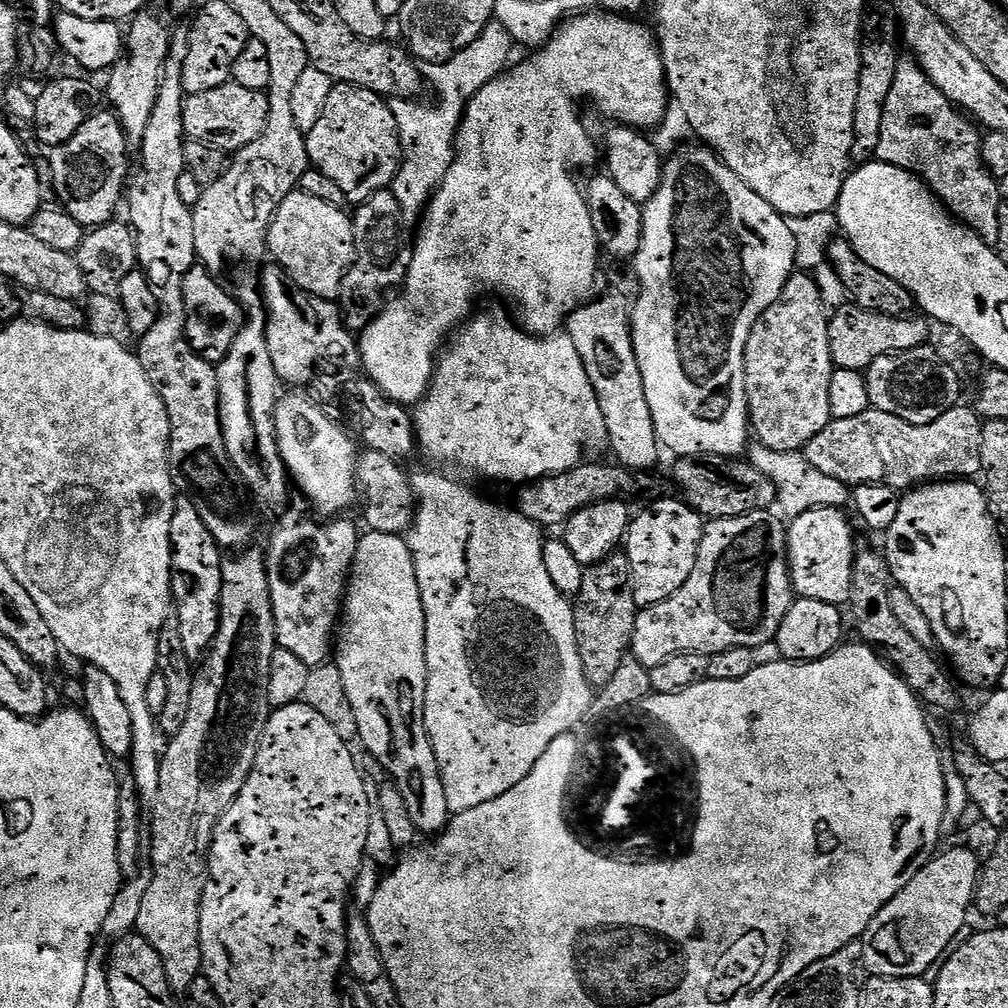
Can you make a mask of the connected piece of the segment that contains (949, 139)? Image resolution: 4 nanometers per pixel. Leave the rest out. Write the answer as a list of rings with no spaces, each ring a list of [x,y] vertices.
[[[897,63],[894,86],[890,86],[890,94],[884,103],[882,134],[878,138],[875,159],[879,163],[898,166],[920,177],[955,219],[965,224],[974,234],[978,234],[986,243],[994,246],[998,242],[998,218],[1002,207],[1002,197],[998,180],[984,164],[981,141],[981,129],[952,101],[948,100],[946,94],[942,94],[942,90],[934,86],[934,82],[930,82],[930,78],[919,64]]]

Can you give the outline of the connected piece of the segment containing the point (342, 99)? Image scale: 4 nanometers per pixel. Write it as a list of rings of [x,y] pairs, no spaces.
[[[336,84],[333,87],[318,122],[314,122],[314,130],[307,132],[306,139],[311,167],[326,174],[326,178],[331,178],[341,188],[345,201],[353,200],[353,205],[356,206],[369,200],[375,192],[385,191],[396,179],[400,169],[400,135],[391,103],[377,92],[353,84]]]

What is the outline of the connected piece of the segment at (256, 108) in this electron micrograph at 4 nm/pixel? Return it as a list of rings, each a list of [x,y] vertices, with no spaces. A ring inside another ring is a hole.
[[[229,82],[214,90],[206,90],[184,101],[184,135],[189,141],[209,144],[223,152],[235,154],[254,142],[266,130],[268,97],[265,93],[246,90]]]

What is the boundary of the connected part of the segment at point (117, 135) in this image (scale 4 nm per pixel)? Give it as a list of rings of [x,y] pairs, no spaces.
[[[96,110],[88,116],[84,125],[62,146],[51,149],[52,155],[52,188],[60,199],[59,207],[83,224],[85,229],[97,228],[100,224],[107,224],[117,215],[116,207],[121,207],[122,197],[126,192],[128,180],[128,151],[130,145],[124,137],[120,119],[111,110]]]

